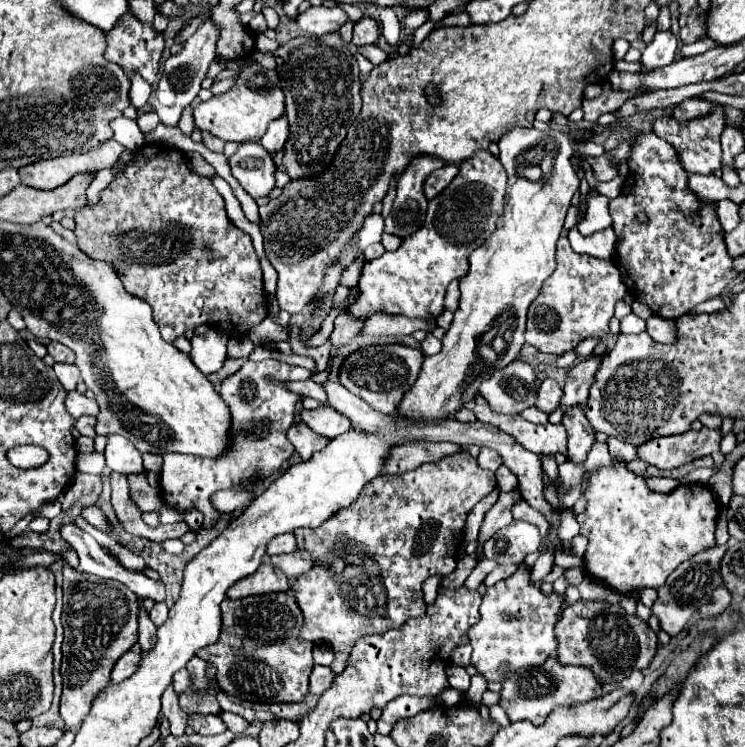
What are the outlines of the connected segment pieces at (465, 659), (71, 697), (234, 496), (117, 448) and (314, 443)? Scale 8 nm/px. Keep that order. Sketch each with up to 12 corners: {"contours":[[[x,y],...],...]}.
{"contours":[[[470,645],[456,647],[450,661],[466,667],[470,663]],[[64,565],[64,731],[138,639],[140,599]],[[220,491],[214,507],[224,515],[250,503],[252,491]],[[108,435],[106,465],[122,475],[148,473],[158,475],[144,468],[140,451],[122,435]],[[304,423],[286,433],[302,461],[326,447],[330,439],[316,435]]]}

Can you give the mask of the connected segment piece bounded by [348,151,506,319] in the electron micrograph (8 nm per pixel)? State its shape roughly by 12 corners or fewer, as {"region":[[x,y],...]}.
{"region":[[462,161],[424,225],[366,261],[354,315],[436,319],[496,229],[506,171]]}

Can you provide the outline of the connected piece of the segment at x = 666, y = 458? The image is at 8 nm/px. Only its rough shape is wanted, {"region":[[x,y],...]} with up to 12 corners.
{"region":[[720,431],[650,439],[638,459],[676,469],[720,449]]}

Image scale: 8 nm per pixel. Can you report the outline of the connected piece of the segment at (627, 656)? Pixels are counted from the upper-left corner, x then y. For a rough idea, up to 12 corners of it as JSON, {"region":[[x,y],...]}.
{"region":[[576,601],[558,659],[602,683],[646,669],[658,637],[620,603]]}

